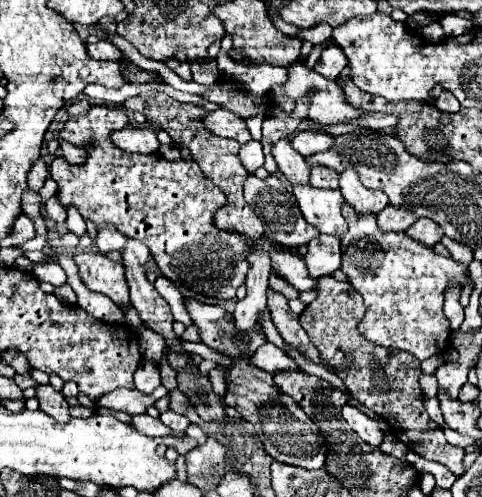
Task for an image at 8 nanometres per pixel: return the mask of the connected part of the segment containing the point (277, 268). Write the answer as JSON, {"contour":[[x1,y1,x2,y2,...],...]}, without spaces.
{"contour":[[262,244,272,256,272,270,280,274,286,282,290,282,296,290,312,290,316,288,316,278,308,278,308,270,304,266,304,258,298,254,288,254,288,252,278,252,270,248,270,244]]}

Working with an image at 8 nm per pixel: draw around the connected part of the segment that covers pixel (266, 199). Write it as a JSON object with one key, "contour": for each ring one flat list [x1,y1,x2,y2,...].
{"contour":[[250,174,244,184,244,198,252,206,252,210,262,218,266,236,270,240,280,242,282,246,298,248,308,244,312,238,320,234,314,226,308,226,308,222,304,222,304,216,300,214,300,208,296,206,296,198,292,196,292,184,282,176,274,174,274,176,268,176,266,180,260,180,254,174]]}

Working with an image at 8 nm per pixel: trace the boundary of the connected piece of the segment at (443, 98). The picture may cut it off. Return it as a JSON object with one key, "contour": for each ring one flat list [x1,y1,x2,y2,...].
{"contour":[[446,90,440,94,440,98,436,98,434,100,434,106,438,108,438,110,442,110,442,112,456,112,456,110,460,110,460,102,452,96,452,94,448,94]]}

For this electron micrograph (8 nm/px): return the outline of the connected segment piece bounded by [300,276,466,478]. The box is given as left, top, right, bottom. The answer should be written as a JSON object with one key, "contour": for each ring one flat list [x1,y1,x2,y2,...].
{"contour":[[324,276,318,278,316,290,318,298,300,314,300,324,320,352,320,358,336,372,336,376,346,380,344,386,352,398,380,414,384,420,392,422,392,430,398,440,402,440,422,458,444,464,452,474,460,478,466,472,464,450,460,446,450,446,440,426,430,426,430,416,422,404,422,390,418,384,422,374,420,360,408,352,376,346,358,334,356,326,364,316,364,302,360,294,352,290,350,282,338,282,332,276]]}

